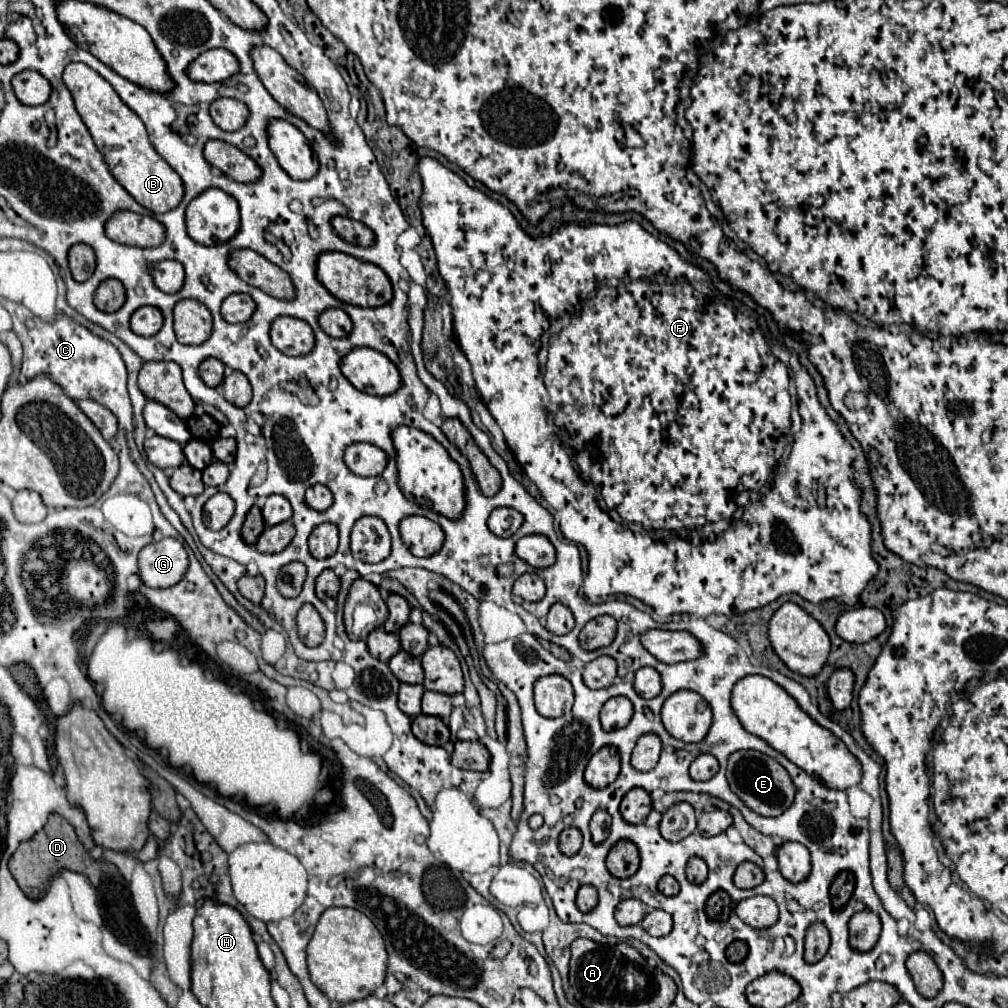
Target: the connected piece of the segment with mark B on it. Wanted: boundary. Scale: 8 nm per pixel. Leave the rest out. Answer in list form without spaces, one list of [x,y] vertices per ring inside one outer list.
[[[72,62],[64,68],[64,84],[72,92],[76,102],[76,110],[88,126],[98,150],[102,152],[106,164],[114,178],[134,196],[138,204],[154,214],[168,212],[182,202],[184,182],[182,178],[168,166],[168,162],[154,150],[148,140],[146,126],[114,92],[108,80],[104,80],[98,72],[82,62]]]

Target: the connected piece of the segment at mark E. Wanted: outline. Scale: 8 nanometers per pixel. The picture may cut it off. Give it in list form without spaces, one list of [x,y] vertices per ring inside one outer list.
[[[754,750],[734,752],[728,758],[726,776],[728,776],[730,788],[746,802],[746,806],[762,816],[780,816],[782,812],[786,812],[786,808],[790,808],[790,804],[794,804],[796,792],[794,792],[794,782],[790,780],[790,774],[774,758],[762,752],[754,752]]]

